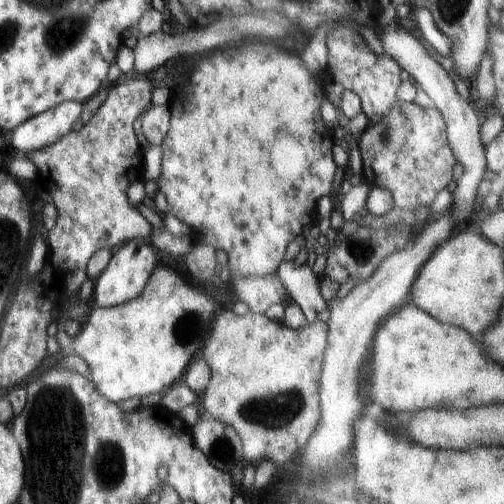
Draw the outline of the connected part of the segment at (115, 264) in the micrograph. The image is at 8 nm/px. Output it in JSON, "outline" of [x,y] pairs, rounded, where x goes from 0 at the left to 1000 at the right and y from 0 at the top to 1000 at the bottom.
{"outline":[[[260,476],[258,484],[232,492],[206,540],[188,556],[181,603],[214,611],[274,593],[284,583],[294,554],[312,528],[310,514],[304,486],[298,480]]]}

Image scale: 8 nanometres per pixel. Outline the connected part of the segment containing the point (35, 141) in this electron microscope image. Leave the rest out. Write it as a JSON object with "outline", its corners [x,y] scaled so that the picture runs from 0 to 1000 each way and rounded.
{"outline":[[[129,200],[83,228],[56,236],[28,258],[22,296],[36,302],[36,312],[46,312],[115,282],[129,266],[151,256],[163,216],[165,204]]]}

